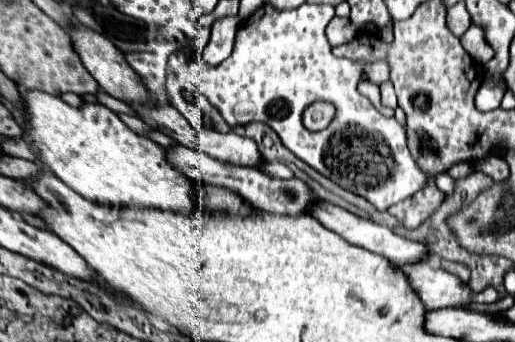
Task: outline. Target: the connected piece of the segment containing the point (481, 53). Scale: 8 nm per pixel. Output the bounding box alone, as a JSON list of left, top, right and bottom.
[460,26,494,64]

